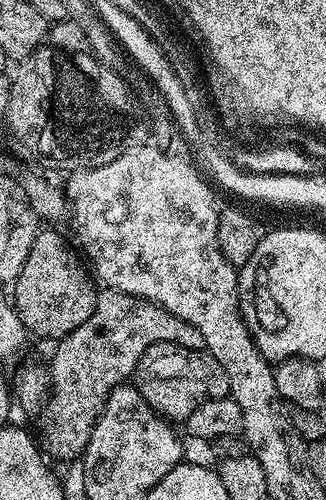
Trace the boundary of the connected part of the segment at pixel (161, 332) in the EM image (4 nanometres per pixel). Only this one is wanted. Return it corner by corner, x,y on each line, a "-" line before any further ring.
104,288
102,292
100,292
99,298
97,299
97,307
93,307
93,315
89,315
89,319
85,319
85,323
81,323
81,327
77,327
77,331
73,331
69,335
62,337
58,344
56,344
59,346
56,347
55,354
51,357
51,365
49,364
49,400
46,402
45,412
42,414
42,417
44,416
43,441
47,444
48,449
46,449
46,452
48,454
51,452
57,460
67,461
66,463
71,463
76,459
82,458
85,447
93,435
93,427
97,423
97,419
101,415
101,411
105,407
105,403
109,399
109,395
119,385
124,384
124,382
126,382
132,374
134,374
135,364
139,362
139,354
143,353
149,347
153,347
157,343
173,343
174,345
189,347
190,349
204,348
201,331
197,331
197,327
193,327
189,323
185,323
180,317
172,317
169,310
159,308
159,306
153,304
152,301
142,301
139,297
118,293
115,289

